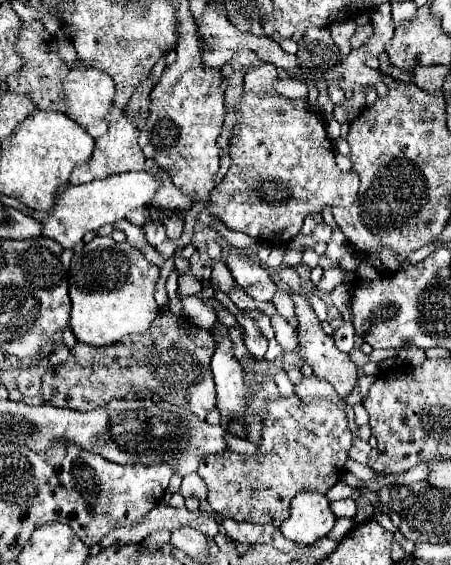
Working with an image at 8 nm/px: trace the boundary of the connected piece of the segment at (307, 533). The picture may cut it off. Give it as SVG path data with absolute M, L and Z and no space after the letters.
M300 492L290 504L290 516L280 526L288 540L314 544L334 528L336 516L330 510L330 502L322 492Z

